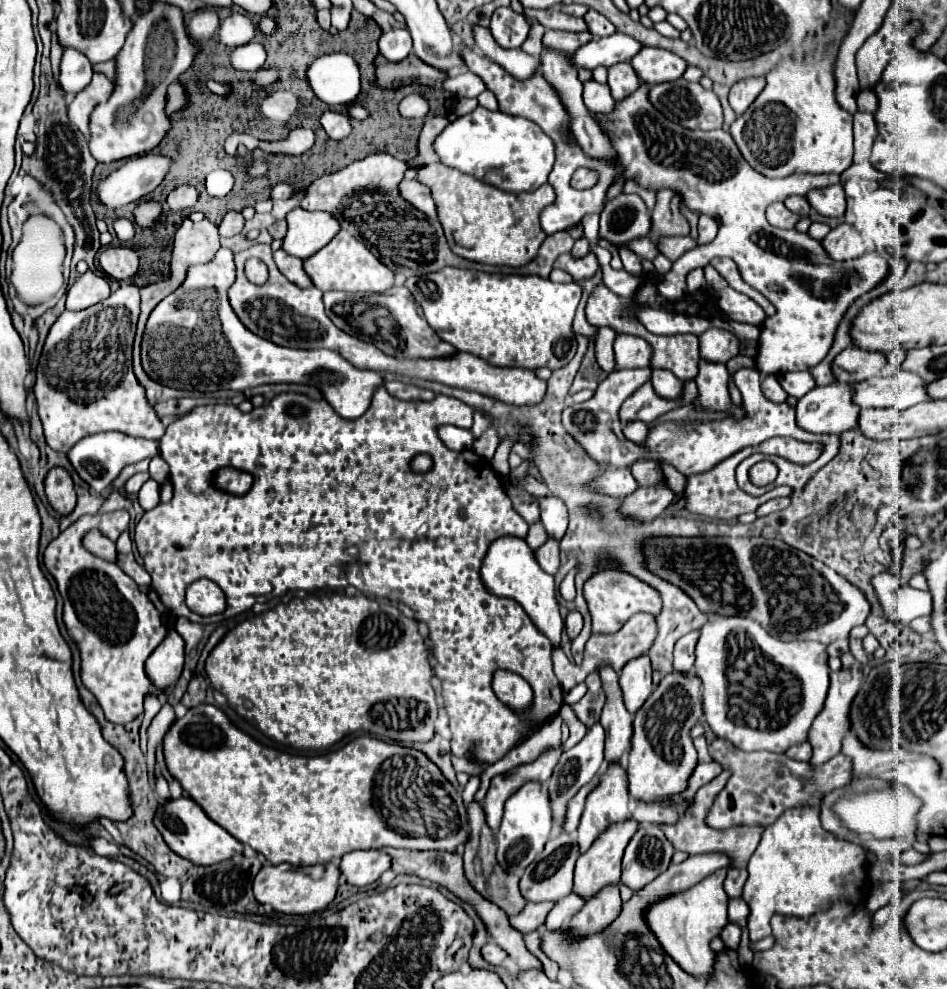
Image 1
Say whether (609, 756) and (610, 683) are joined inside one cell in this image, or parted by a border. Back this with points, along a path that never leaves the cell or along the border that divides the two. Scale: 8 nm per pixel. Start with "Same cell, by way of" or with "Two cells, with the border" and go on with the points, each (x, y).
Same cell, by way of (615, 748)

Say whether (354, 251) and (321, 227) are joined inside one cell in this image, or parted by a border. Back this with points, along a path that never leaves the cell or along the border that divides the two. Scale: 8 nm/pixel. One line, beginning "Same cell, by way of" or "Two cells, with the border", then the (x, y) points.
Two cells, with the border (303, 261), (306, 261), (306, 258), (324, 248), (336, 234), (339, 234), (341, 229)

